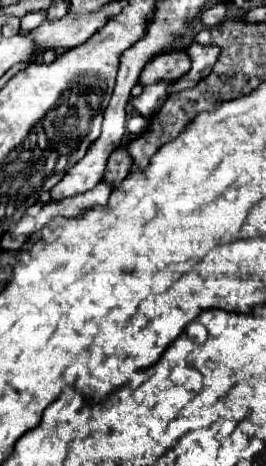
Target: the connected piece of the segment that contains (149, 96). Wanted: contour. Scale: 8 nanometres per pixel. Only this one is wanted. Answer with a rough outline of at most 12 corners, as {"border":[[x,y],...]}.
{"border":[[146,86],[140,96],[132,96],[132,110],[152,118],[154,110],[166,102],[168,94],[162,86]]}

